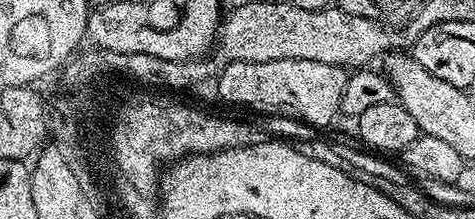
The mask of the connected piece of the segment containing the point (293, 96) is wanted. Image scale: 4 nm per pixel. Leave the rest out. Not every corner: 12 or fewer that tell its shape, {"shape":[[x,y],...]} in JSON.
{"shape":[[316,60],[228,64],[219,96],[238,106],[339,117],[343,67]]}

